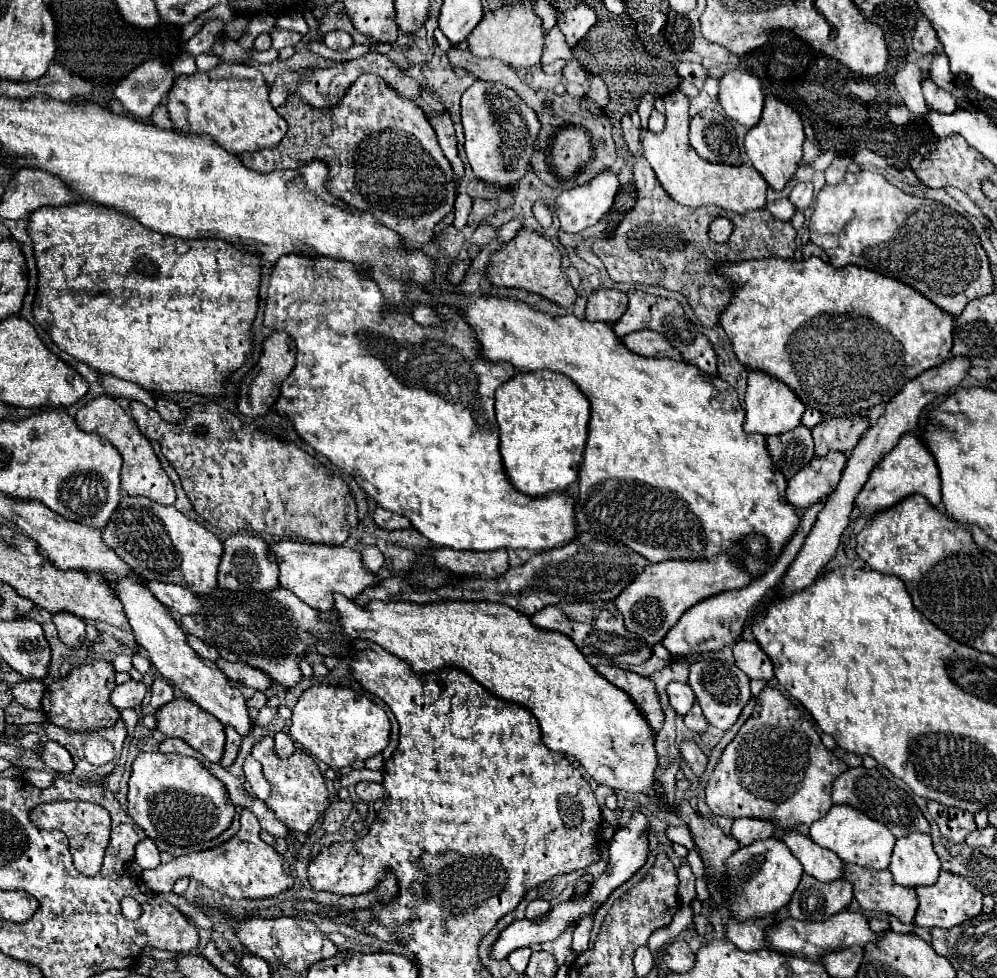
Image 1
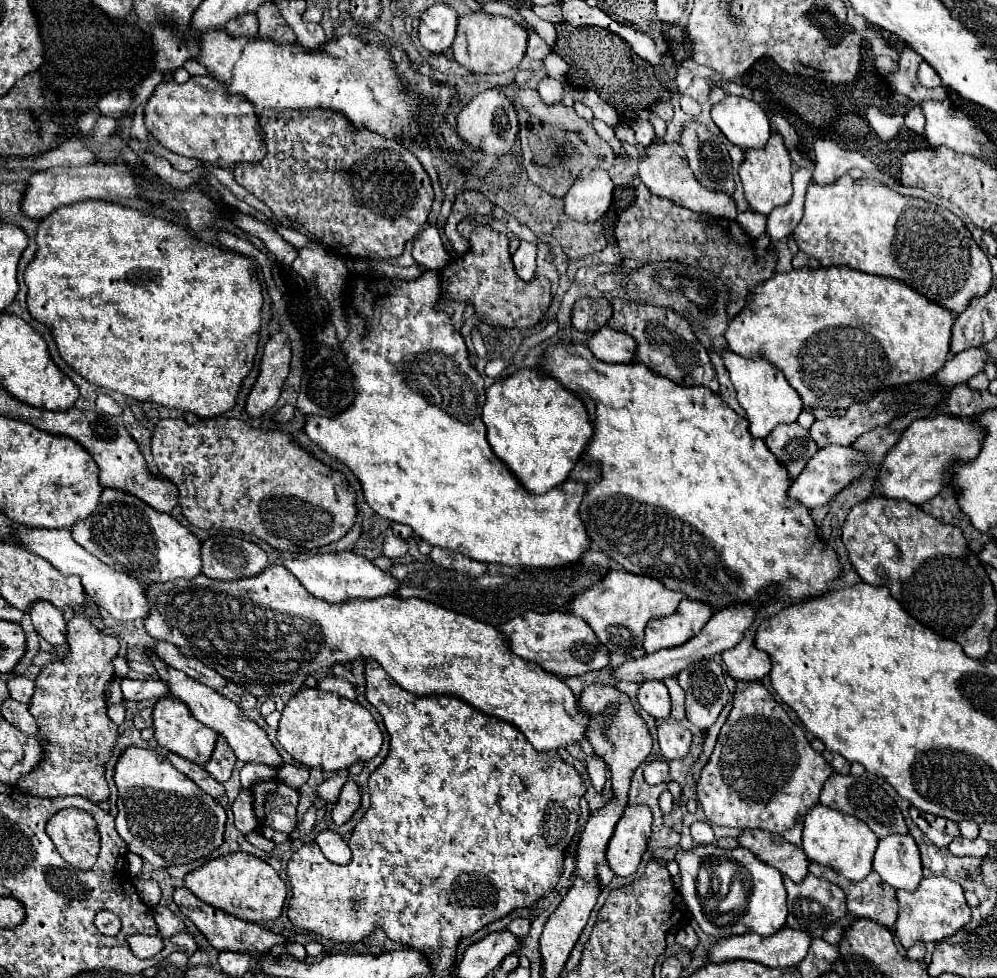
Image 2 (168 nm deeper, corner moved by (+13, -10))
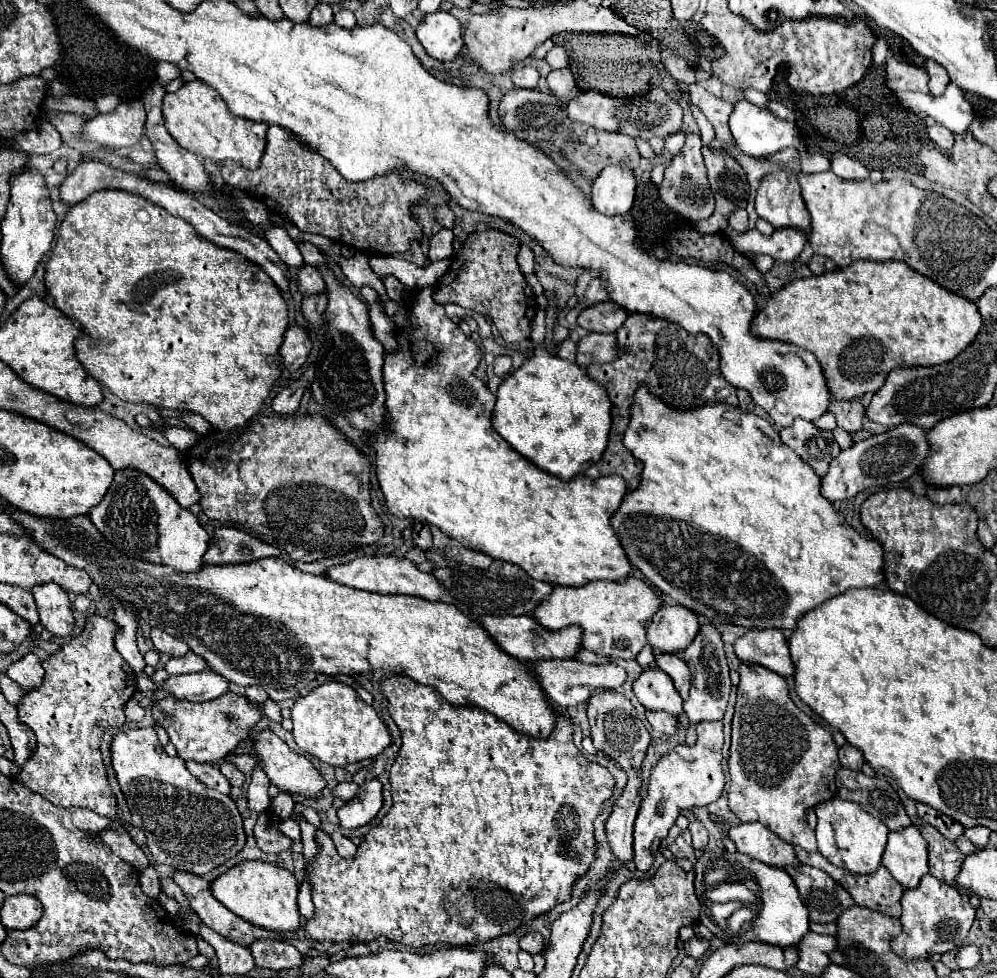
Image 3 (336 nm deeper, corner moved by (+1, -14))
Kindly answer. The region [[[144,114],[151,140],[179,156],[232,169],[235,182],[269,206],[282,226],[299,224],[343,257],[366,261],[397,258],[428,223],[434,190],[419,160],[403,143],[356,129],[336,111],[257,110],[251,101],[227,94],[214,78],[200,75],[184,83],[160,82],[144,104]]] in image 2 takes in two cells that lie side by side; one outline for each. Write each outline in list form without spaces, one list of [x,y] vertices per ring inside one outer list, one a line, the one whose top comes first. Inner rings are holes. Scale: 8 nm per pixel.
[[[209,75],[190,77],[184,83],[160,82],[144,104],[144,114],[151,140],[179,156],[226,169],[257,163],[265,157],[265,141],[253,103],[227,94],[223,85]]]
[[[314,108],[308,110],[282,110],[282,109],[258,109],[259,124],[263,132],[265,141],[266,153],[265,157],[257,163],[239,164],[233,168],[233,176],[235,182],[245,188],[247,192],[255,195],[256,198],[269,206],[271,212],[277,216],[277,220],[282,226],[291,226],[291,224],[299,224],[317,238],[320,243],[336,250],[343,257],[361,258],[366,261],[370,260],[388,260],[397,258],[403,253],[404,247],[413,242],[413,239],[427,225],[427,217],[431,212],[431,207],[434,199],[434,190],[431,180],[424,170],[419,160],[411,154],[403,143],[399,141],[383,138],[376,132],[371,132],[366,129],[356,129],[348,122],[342,114],[336,111],[322,110]]]

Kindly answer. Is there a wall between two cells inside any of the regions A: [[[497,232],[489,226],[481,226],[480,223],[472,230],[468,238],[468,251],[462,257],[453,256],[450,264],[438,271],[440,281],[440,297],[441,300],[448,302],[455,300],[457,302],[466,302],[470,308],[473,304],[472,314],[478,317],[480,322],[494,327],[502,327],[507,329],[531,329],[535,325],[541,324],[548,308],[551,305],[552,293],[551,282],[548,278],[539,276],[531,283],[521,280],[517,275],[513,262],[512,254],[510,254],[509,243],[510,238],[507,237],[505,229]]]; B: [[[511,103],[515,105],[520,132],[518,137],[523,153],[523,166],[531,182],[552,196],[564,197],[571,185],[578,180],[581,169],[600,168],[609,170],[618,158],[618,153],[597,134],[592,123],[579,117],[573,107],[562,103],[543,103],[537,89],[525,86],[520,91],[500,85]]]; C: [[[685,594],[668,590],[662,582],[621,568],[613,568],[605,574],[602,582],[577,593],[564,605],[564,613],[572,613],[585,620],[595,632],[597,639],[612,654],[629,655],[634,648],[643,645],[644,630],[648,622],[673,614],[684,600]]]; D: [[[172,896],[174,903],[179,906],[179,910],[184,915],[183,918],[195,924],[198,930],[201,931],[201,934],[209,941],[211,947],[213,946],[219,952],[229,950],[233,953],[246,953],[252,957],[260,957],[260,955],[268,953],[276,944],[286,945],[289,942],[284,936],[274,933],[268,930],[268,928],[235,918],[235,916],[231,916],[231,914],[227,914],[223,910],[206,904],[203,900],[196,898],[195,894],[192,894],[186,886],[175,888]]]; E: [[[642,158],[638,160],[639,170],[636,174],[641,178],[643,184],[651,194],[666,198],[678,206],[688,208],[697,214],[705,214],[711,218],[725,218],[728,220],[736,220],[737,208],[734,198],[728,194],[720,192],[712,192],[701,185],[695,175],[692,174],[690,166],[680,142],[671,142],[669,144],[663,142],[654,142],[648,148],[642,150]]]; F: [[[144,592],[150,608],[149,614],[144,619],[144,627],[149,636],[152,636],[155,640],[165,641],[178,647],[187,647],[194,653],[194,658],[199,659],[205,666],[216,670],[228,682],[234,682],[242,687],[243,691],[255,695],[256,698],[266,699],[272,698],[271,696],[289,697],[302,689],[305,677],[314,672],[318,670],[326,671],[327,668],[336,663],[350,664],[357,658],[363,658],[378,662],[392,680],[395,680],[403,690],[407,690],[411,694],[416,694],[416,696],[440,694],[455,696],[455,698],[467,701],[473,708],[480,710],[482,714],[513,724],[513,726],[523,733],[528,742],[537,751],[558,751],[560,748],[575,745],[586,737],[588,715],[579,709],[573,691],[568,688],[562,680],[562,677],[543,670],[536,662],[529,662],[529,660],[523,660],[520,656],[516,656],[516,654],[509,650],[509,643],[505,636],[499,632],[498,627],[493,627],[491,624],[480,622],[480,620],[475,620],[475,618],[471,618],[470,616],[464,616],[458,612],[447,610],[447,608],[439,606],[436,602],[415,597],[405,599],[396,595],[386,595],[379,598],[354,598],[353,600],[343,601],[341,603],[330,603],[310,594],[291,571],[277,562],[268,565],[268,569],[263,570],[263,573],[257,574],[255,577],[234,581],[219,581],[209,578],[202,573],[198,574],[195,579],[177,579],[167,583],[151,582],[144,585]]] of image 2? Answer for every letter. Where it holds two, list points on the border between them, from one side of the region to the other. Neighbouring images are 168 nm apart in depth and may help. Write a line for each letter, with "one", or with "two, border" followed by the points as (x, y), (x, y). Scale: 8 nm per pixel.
A: one
B: one
C: one
D: one
E: one
F: one

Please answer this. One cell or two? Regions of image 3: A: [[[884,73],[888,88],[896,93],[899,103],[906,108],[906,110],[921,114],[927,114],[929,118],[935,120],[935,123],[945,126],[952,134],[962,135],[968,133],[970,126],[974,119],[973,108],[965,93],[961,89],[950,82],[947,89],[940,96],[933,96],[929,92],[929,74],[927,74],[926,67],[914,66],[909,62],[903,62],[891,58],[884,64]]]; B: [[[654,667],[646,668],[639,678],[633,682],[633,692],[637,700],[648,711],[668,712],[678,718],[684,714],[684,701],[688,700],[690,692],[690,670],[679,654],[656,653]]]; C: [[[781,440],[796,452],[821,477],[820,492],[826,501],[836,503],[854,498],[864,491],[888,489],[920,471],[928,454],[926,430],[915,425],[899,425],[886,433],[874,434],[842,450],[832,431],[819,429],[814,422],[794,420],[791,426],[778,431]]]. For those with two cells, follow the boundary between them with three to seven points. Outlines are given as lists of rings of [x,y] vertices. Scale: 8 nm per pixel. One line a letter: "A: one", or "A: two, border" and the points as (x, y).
A: two, border (895, 92), (897, 90), (912, 90), (930, 93)
B: two, border (655, 666), (670, 678), (683, 701)
C: two, border (841, 449), (828, 464), (827, 471), (821, 477)

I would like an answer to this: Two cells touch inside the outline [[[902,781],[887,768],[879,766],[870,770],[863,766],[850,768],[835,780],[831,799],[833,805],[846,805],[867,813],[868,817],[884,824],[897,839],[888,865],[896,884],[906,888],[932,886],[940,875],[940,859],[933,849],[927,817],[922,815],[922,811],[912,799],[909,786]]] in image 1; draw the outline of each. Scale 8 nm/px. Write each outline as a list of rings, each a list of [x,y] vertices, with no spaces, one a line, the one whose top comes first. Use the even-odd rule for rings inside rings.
[[[863,766],[850,768],[835,780],[831,799],[833,805],[846,805],[867,813],[868,817],[884,824],[896,839],[915,832],[930,835],[931,828],[927,817],[922,815],[922,811],[912,799],[909,786],[902,781],[887,768],[879,766],[870,770]]]
[[[915,832],[897,838],[888,870],[896,884],[906,888],[935,884],[941,863],[929,834]]]

